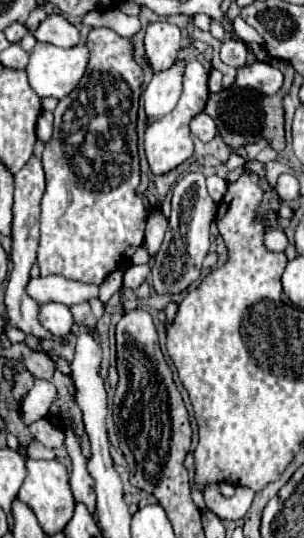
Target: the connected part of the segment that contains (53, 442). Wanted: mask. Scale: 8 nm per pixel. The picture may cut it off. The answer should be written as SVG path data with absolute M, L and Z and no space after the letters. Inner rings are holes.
M42 418L28 426L30 432L36 436L38 442L42 442L48 448L60 448L64 444L64 430L58 428L50 418Z

